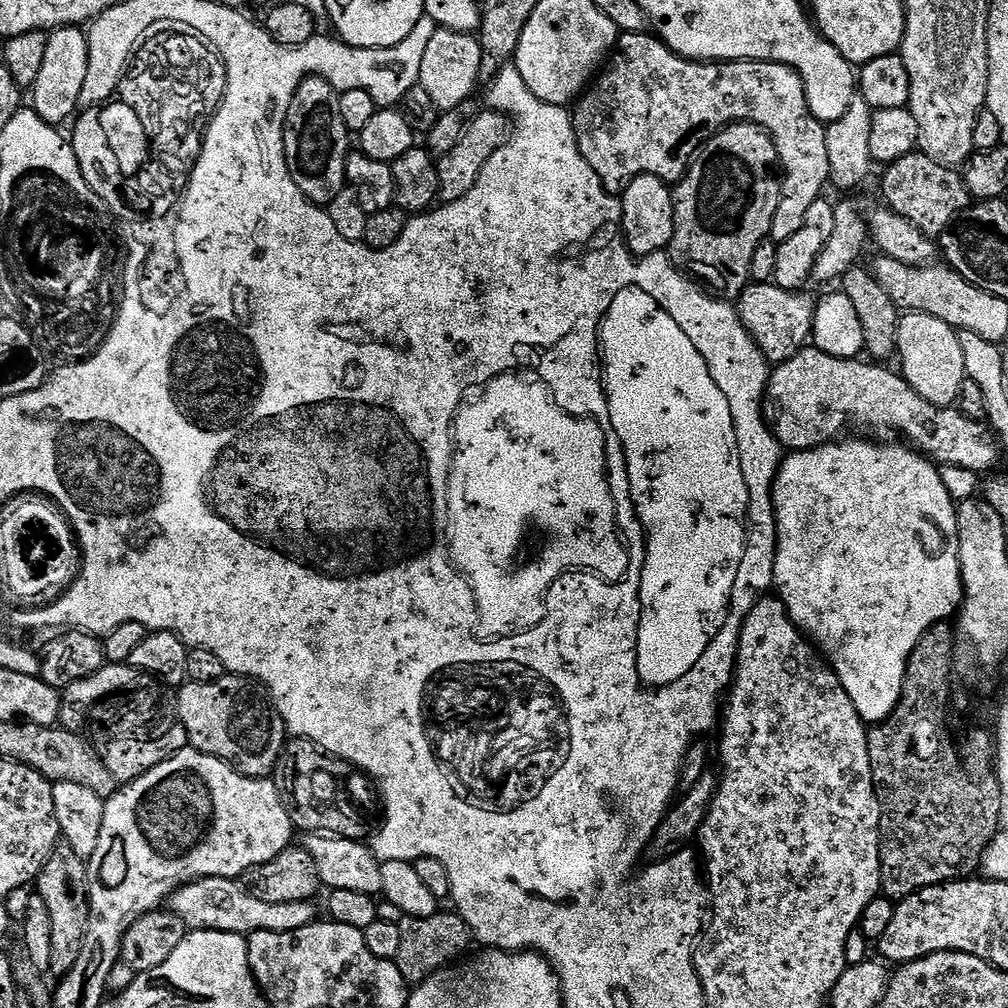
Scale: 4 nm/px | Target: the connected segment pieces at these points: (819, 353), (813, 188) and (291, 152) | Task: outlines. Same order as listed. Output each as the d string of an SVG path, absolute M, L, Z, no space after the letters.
M815 346L804 347L801 352L771 369L768 389L764 391L764 420L768 429L776 435L777 442L792 452L805 452L808 448L833 443L843 433L840 431L847 426L848 420L860 428L901 432L905 436L901 437L911 447L937 465L964 467L979 474L991 473L1002 451L996 433L987 423L981 422L975 416L967 416L959 407L939 408L926 402L906 383L899 371L891 372L883 363L869 362L864 358L832 357Z
M644 32L623 33L617 39L607 64L595 77L591 87L579 97L572 112L572 124L576 128L576 141L582 158L590 162L594 174L598 174L609 193L623 193L624 187L635 176L658 176L665 182L675 181L684 175L692 157L705 140L729 124L747 122L760 125L771 136L782 169L780 205L774 214L771 239L779 242L790 238L790 234L802 226L806 210L821 199L823 192L820 191L824 184L826 188L829 183L830 158L826 158L825 125L814 118L806 102L804 83L795 70L785 64L771 64L765 60L687 60L668 49L663 40Z
M308 76L292 95L284 123L284 153L292 181L307 200L326 206L346 186L344 171L350 145L348 127L342 122L340 93L321 76Z

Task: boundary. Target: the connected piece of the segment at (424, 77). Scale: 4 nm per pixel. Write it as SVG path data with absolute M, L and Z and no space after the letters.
M437 27L436 33L427 37L422 54L422 70L419 87L434 98L436 107L441 110L456 110L472 96L476 84L481 83L480 67L482 66L482 50L479 39L466 32L455 32L450 28Z

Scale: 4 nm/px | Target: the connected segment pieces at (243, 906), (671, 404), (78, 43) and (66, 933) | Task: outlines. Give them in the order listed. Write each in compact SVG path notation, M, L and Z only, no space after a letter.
M202 878L193 881L192 884L183 884L181 888L168 897L166 904L171 912L178 918L182 918L185 929L197 932L239 932L251 934L253 932L289 932L298 930L307 924L317 923L315 903L307 900L298 902L262 902L255 891L246 889L240 885L241 881L236 878Z
M626 284L626 292L618 296L616 304L610 304L600 331L600 354L596 354L596 370L598 370L599 381L597 387L600 387L604 407L607 408L609 427L612 429L613 436L616 436L617 447L620 448L623 456L628 483L628 488L623 493L627 497L628 504L632 506L632 512L635 512L636 524L639 525L639 534L642 537L637 542L640 552L640 616L636 620L634 670L636 678L642 686L642 693L645 696L650 696L658 694L661 690L666 690L669 686L675 687L676 683L679 683L679 678L686 678L686 674L690 674L690 670L694 670L698 658L702 658L702 654L706 654L706 646L710 646L710 642L714 642L714 634L718 634L718 630L722 630L722 626L726 622L731 590L743 554L750 494L747 493L746 482L742 475L743 456L741 456L740 439L737 435L736 418L731 400L728 400L727 392L722 392L722 390L718 392L718 388L712 384L700 356L696 354L692 344L686 340L686 336L680 332L680 328L676 328L676 322L670 318L668 311L656 302L654 296L650 296L648 292L642 292L642 284Z
M79 27L55 29L49 35L46 58L42 58L42 70L30 86L31 111L37 112L47 124L60 126L63 120L71 121L81 107L80 95L86 82L88 69L88 38Z
M67 850L53 854L41 870L34 888L42 902L46 902L46 910L50 910L50 972L56 978L63 978L74 962L78 962L78 953L82 951L82 942L86 938L88 869L85 861Z

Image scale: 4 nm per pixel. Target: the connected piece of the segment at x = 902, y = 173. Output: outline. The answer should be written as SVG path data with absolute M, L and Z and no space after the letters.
M917 150L898 158L883 169L880 188L884 191L883 203L915 226L923 236L939 238L948 225L969 207L970 197L961 173L934 162Z

